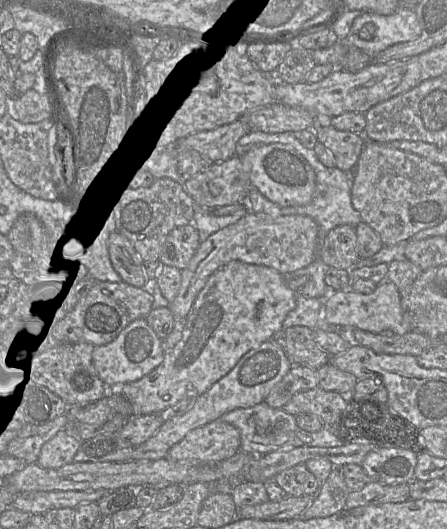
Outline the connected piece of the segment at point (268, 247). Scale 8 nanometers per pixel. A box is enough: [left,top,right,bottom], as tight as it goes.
[168,212,318,321]

